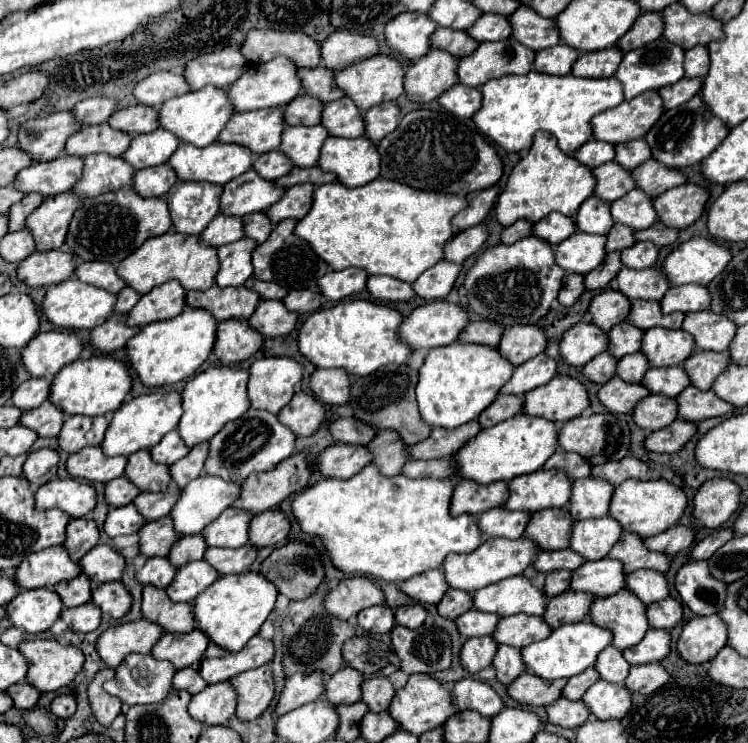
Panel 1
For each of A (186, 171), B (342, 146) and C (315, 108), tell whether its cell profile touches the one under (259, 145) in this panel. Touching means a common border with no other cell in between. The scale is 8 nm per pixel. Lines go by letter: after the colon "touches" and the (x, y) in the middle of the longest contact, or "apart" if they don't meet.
A: touches (238, 144)
B: apart
C: touches (284, 117)

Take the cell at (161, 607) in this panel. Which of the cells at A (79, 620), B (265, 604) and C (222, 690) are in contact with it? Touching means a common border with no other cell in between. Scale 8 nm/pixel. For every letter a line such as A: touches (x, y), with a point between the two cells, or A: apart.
A: apart
B: touches (192, 615)
C: apart

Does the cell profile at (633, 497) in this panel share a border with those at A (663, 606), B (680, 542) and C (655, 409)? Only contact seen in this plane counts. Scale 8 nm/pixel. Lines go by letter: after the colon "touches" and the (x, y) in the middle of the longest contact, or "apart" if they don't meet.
A: apart
B: touches (661, 532)
C: apart

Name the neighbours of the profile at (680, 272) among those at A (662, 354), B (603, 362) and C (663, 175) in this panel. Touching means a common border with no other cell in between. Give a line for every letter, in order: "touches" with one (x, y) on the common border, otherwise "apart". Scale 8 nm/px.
A: apart
B: apart
C: apart

